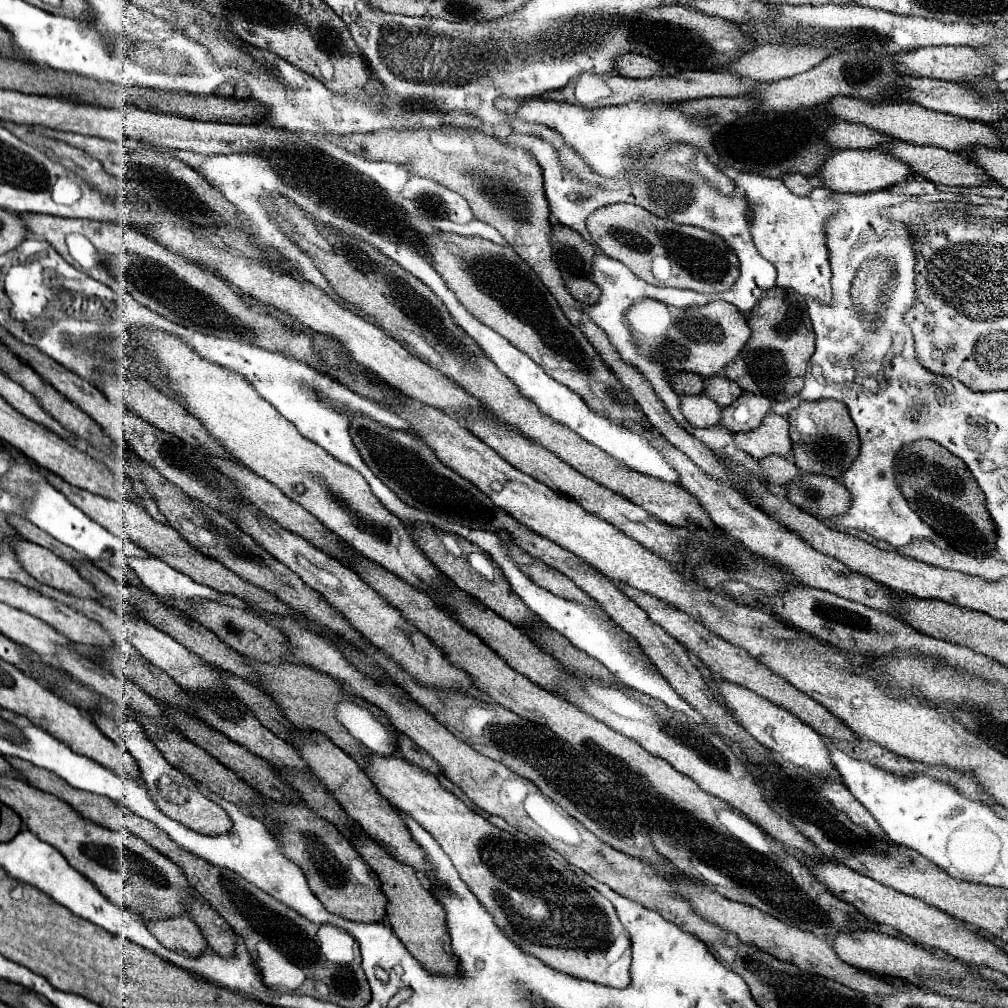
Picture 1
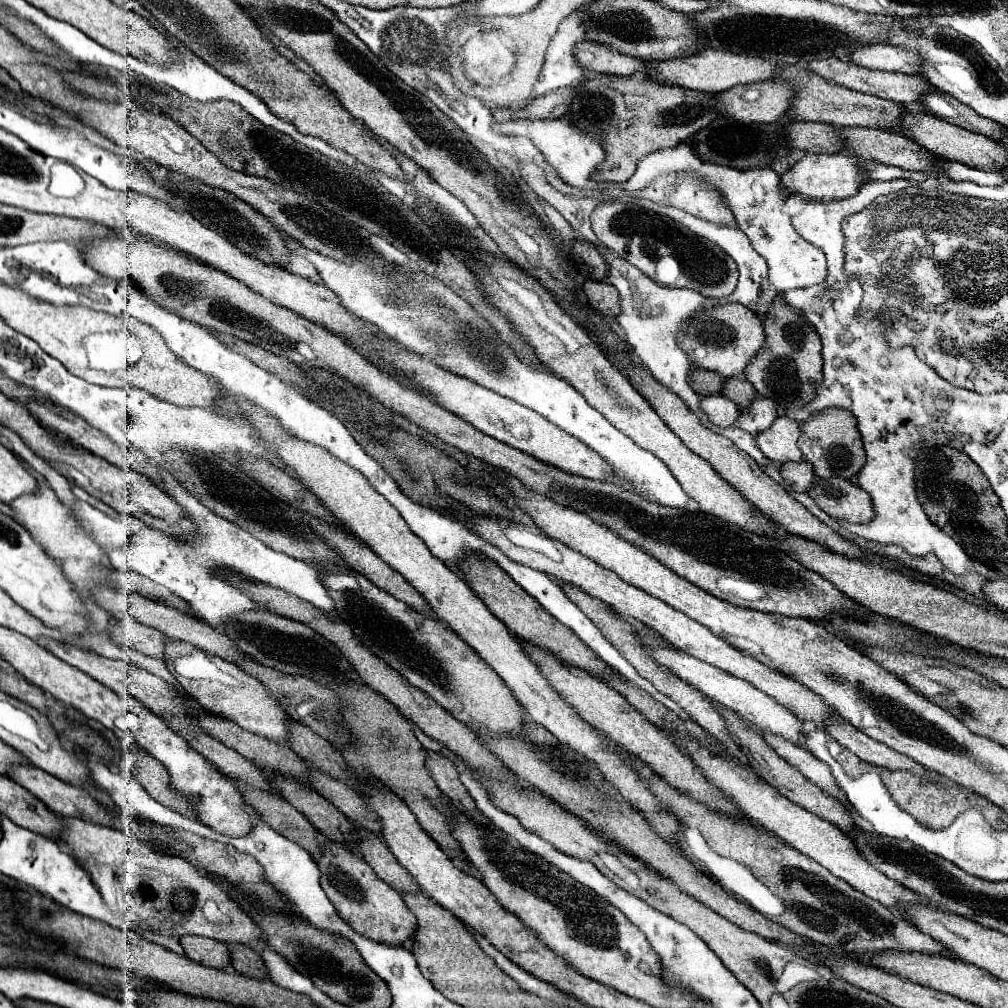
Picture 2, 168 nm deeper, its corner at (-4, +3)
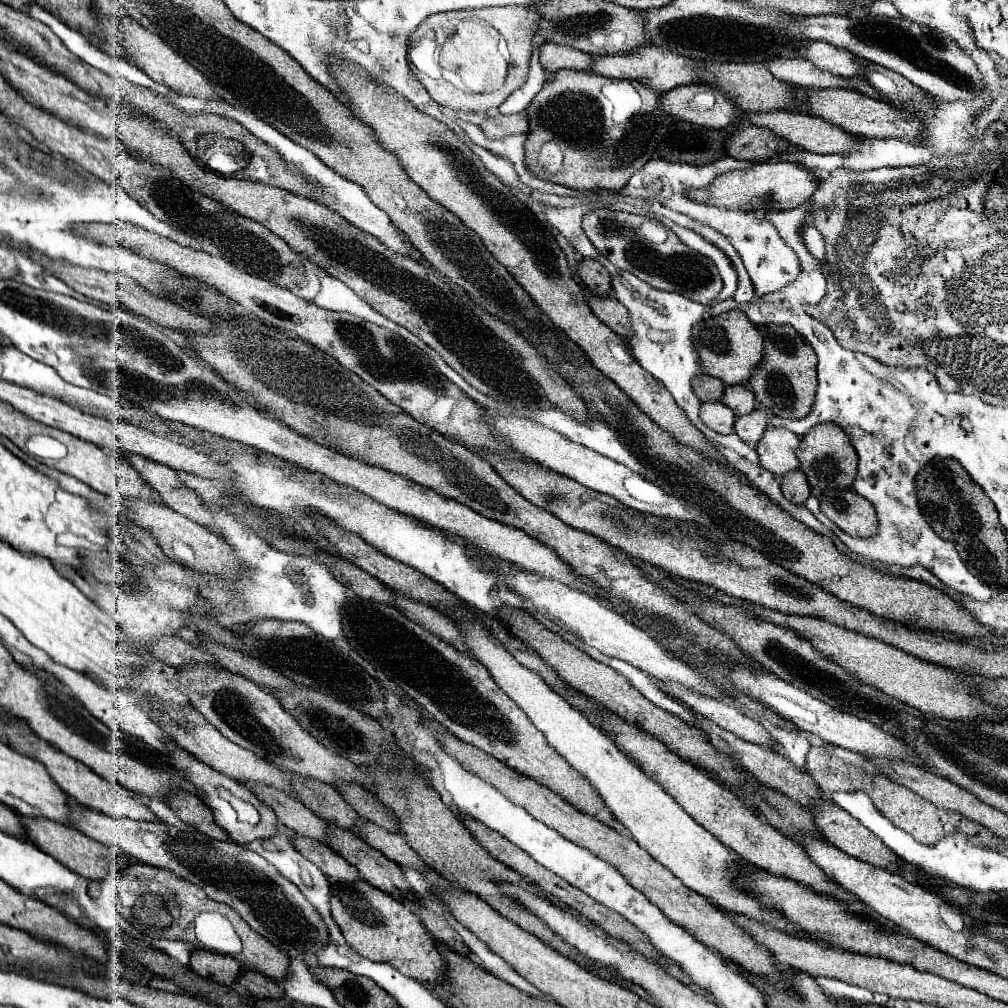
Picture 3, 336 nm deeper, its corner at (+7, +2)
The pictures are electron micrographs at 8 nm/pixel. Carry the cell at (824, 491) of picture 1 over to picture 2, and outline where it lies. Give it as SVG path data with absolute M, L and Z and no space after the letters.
M842 477L820 479L808 491L816 505L830 517L850 523L868 523L874 517L870 495Z

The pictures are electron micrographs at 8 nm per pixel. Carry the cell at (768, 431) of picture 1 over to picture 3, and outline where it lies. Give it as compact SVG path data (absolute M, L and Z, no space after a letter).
M767 428L765 436L757 444L761 466L775 478L783 478L785 474L797 470L799 460L795 450L799 448L799 442L799 436L785 428Z

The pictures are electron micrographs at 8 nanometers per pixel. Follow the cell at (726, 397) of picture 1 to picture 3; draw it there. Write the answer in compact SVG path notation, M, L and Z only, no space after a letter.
M729 386L729 388L725 388L721 402L725 406L729 406L735 412L735 416L745 416L745 414L749 414L757 408L755 394L749 390L749 386Z

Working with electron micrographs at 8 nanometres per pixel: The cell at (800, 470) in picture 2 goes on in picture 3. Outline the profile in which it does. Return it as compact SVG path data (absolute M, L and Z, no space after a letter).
M801 470L789 472L781 480L781 490L783 490L785 498L789 498L789 502L795 502L799 506L805 504L805 500L809 498L809 484L807 484L807 478Z

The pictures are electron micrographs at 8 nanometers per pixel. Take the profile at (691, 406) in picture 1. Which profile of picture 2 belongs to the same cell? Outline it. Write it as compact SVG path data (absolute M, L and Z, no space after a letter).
M720 393L718 395L706 395L700 399L700 409L708 415L710 423L718 425L718 427L730 427L734 425L736 417L740 415L738 407L730 401L724 399Z

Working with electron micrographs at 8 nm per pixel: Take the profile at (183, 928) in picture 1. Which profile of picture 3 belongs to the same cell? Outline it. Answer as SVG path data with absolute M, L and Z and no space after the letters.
M195 950L191 956L191 970L195 970L203 978L211 978L219 984L233 984L239 974L243 972L241 962L237 962L233 956L209 952L209 950Z

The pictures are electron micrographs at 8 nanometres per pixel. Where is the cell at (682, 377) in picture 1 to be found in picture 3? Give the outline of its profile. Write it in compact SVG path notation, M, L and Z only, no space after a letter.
M699 374L693 378L693 390L701 402L717 402L725 392L725 384L707 374Z

